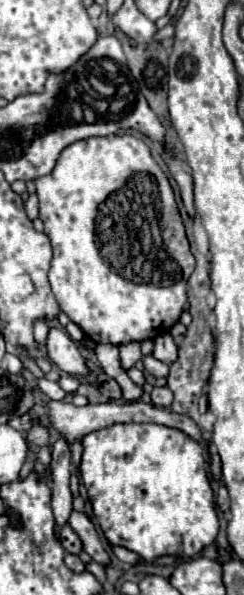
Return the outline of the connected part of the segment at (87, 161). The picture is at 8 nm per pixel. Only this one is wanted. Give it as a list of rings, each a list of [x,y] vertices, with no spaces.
[[[130,134],[124,136],[106,136],[106,138],[88,138],[88,140],[78,140],[66,150],[62,150],[54,170],[42,178],[36,180],[36,194],[40,200],[40,220],[44,222],[44,234],[50,238],[52,248],[54,248],[54,258],[52,258],[52,268],[48,272],[48,280],[54,292],[56,302],[60,304],[60,310],[76,322],[84,334],[94,340],[96,344],[128,344],[128,342],[140,342],[140,340],[154,340],[160,334],[170,332],[172,324],[178,322],[184,304],[186,304],[186,284],[188,278],[194,270],[194,256],[190,254],[190,244],[184,232],[184,224],[174,200],[174,192],[170,188],[170,182],[166,174],[160,170],[156,160],[150,154],[150,148],[140,140]]]

